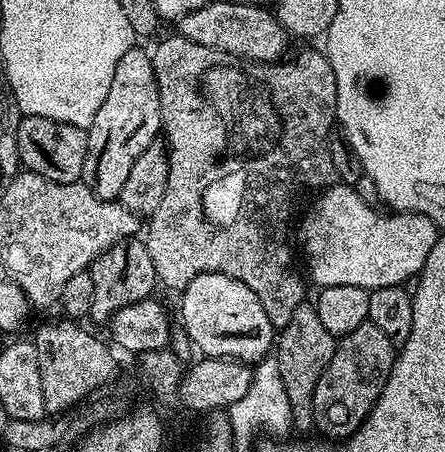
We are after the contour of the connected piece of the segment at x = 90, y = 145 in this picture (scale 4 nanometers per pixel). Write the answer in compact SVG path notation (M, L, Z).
M134 47L119 59L107 99L103 99L103 107L95 111L95 119L87 132L87 159L83 162L81 181L99 199L118 200L127 175L131 175L131 167L135 167L135 159L139 159L162 132L159 89L155 83L153 59L146 50L144 53L140 47Z

